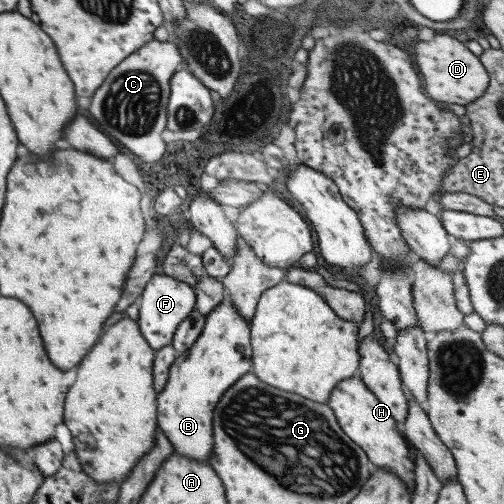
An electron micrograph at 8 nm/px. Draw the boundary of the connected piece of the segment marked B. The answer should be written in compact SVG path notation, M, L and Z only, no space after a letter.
M221 300L206 314L193 346L178 354L171 363L165 386L156 393L156 426L178 456L197 462L206 462L212 456L213 408L223 392L252 366L249 327L250 324L235 312L229 300Z

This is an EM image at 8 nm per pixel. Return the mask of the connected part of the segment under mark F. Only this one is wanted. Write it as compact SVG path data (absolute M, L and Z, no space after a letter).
M153 274L142 288L138 301L139 310L136 322L139 326L139 332L141 332L141 336L149 348L156 351L167 346L167 344L171 344L177 324L183 318L187 318L195 306L195 295L193 288L187 286L185 282L179 282L179 280L165 276L165 274Z

